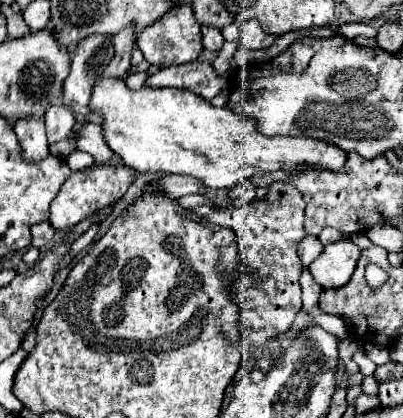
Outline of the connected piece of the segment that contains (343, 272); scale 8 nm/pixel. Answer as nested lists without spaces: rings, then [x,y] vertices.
[[[349,239],[331,243],[323,249],[323,253],[309,265],[309,271],[321,289],[343,287],[353,275],[361,251]]]

